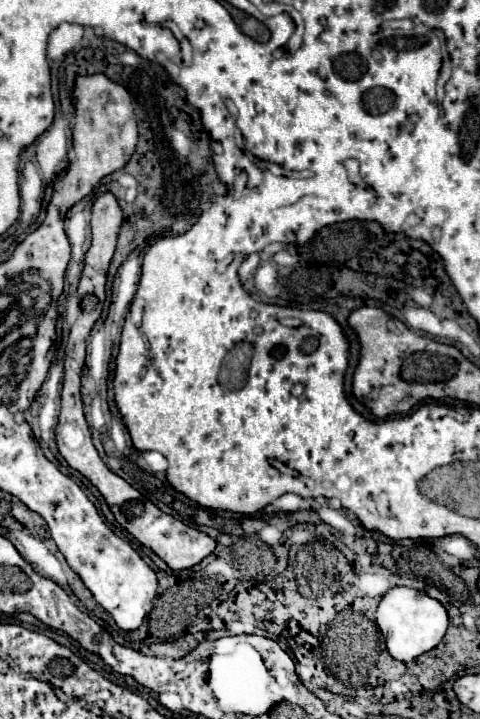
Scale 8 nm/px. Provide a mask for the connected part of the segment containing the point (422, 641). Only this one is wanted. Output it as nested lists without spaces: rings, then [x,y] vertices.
[[[394,587],[382,597],[376,609],[376,623],[386,637],[388,653],[398,661],[408,663],[422,653],[432,651],[442,641],[448,629],[448,613],[442,603],[428,597],[424,591],[416,591],[410,587]]]

